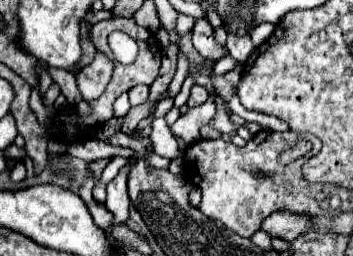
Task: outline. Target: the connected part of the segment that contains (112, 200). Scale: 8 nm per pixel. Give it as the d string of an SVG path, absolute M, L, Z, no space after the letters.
M131 165L123 167L119 171L119 175L107 185L107 201L105 207L107 211L113 213L113 221L111 225L123 225L129 217L129 197L127 197L127 173L129 173Z

